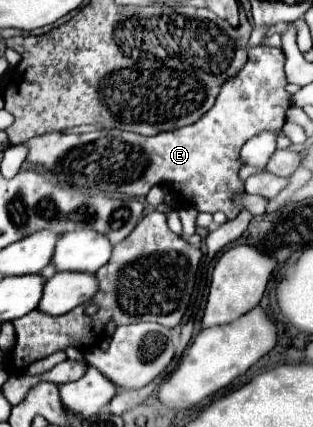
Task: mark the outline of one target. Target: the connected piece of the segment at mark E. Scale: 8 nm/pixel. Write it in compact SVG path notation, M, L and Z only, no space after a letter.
M259 45L249 51L249 59L245 67L225 81L221 85L221 91L217 95L215 105L211 107L209 113L205 113L199 121L193 125L175 129L175 131L165 131L153 137L137 135L137 133L125 133L117 129L99 129L93 133L45 133L39 137L29 139L23 143L29 153L25 159L25 165L45 169L51 177L55 177L61 185L71 185L79 189L99 189L103 193L123 193L129 197L145 197L153 185L167 185L173 187L173 191L179 195L179 203L183 205L193 205L197 211L223 211L227 219L235 219L239 215L239 209L233 205L231 197L235 193L243 191L243 183L239 181L239 151L249 141L251 137L263 133L263 131L273 131L279 133L283 123L285 123L285 111L291 107L289 99L291 95L285 91L287 79L283 71L285 55L277 47L269 45Z

